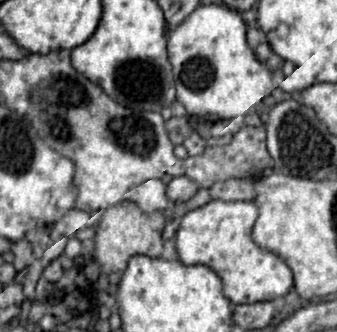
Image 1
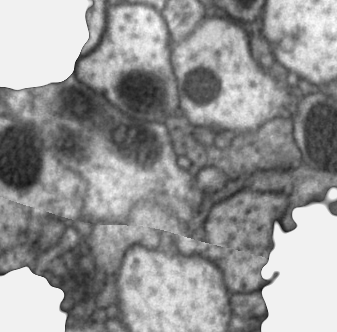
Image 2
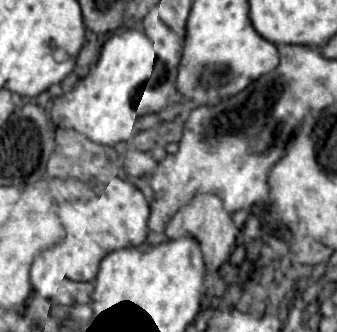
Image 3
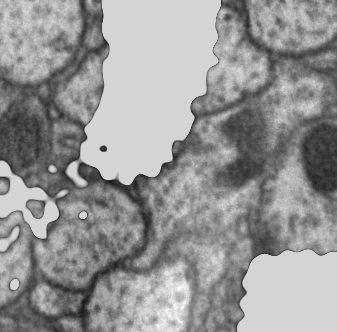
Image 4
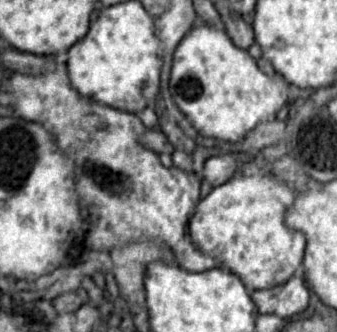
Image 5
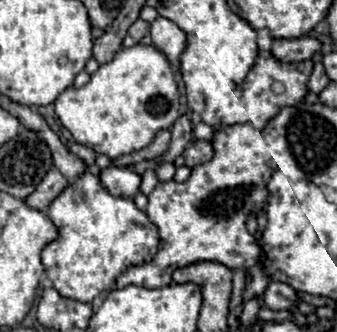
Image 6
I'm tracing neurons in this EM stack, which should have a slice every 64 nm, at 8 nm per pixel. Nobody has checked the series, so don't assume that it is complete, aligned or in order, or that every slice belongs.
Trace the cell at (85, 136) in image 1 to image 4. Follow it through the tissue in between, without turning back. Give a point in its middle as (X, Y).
(219, 179)

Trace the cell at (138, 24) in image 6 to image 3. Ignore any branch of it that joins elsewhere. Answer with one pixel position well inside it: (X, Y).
(140, 6)

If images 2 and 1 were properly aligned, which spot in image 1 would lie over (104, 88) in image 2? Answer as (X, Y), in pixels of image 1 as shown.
(101, 77)

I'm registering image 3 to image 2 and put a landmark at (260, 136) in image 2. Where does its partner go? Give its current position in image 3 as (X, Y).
(88, 147)

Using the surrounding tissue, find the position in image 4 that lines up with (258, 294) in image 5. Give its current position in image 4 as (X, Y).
(78, 294)

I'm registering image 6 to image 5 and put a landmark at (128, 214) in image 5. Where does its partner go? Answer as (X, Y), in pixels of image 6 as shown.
(218, 229)

